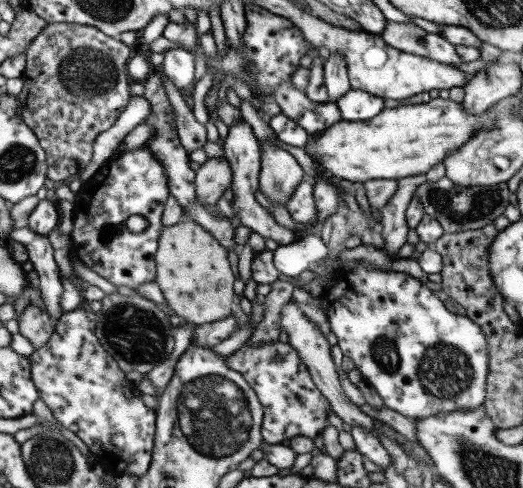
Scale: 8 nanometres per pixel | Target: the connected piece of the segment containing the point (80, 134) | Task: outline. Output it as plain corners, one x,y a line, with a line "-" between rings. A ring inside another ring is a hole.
48,23
29,43
25,53
26,66
22,73
24,85
17,99
21,117
37,136
45,151
47,177
57,184
80,171
93,158
95,138
113,126
130,98
127,64
131,49
118,38
103,33
99,28
73,23

